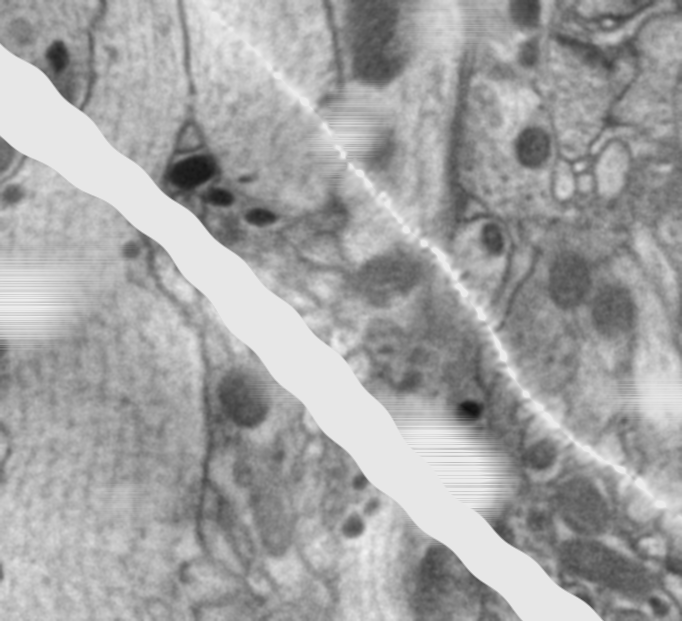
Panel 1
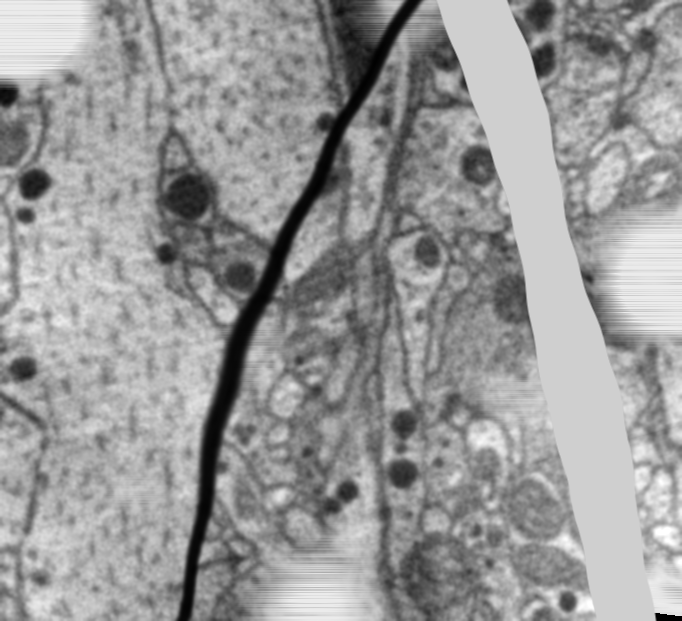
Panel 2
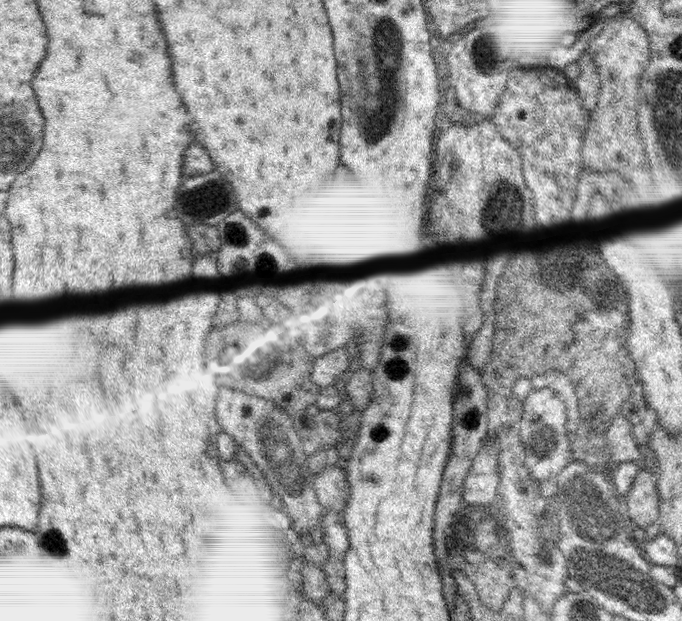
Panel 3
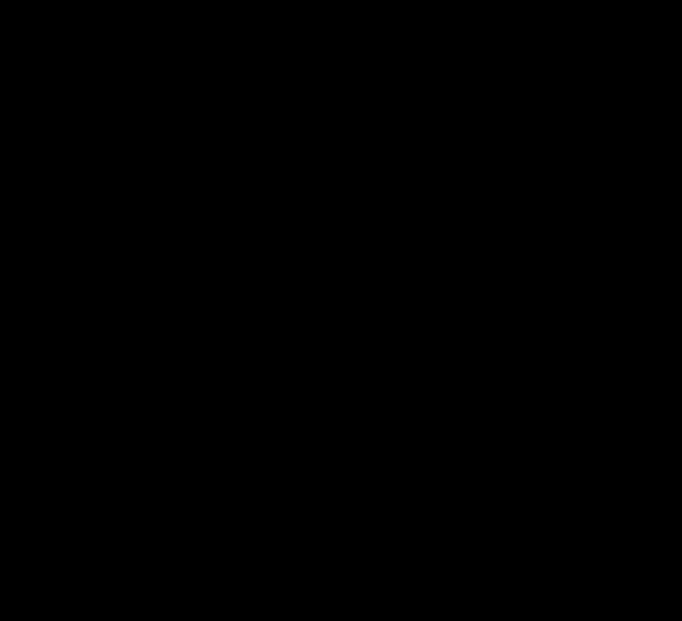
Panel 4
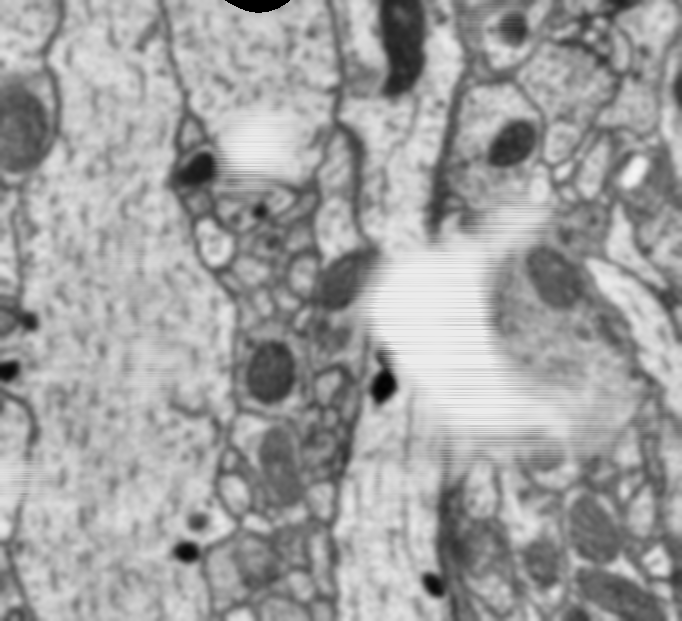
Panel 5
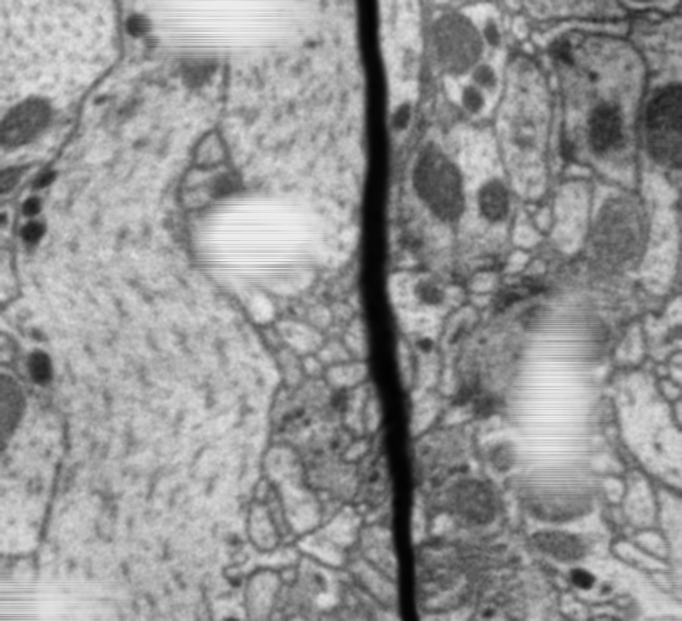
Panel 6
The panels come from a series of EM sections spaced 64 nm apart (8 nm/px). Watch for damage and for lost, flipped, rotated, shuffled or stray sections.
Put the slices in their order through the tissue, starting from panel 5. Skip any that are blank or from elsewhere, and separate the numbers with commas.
5, 3, 1, 2, 6

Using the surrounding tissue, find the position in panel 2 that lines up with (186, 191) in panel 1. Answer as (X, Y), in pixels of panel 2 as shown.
(188, 221)

